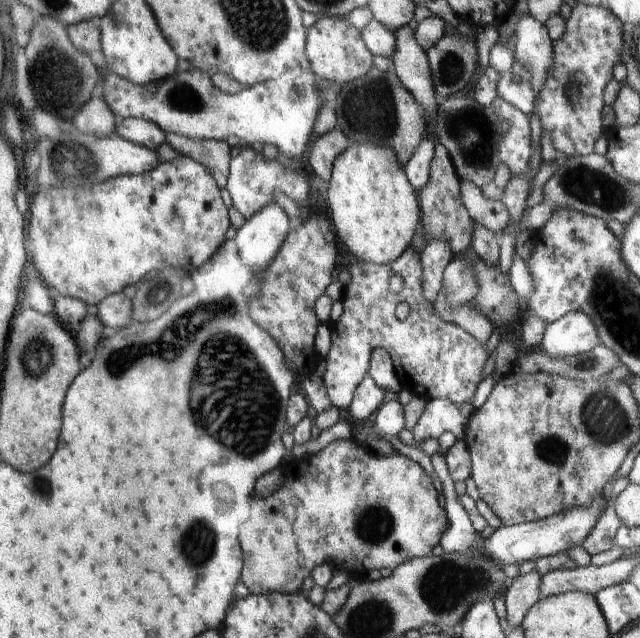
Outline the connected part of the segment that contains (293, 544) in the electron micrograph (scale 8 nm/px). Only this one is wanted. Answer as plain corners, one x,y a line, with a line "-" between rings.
335,440
323,448
320,452
306,455
296,464
290,464
284,468
284,483
278,490
272,492
266,498
254,498
252,506
250,506
249,516
242,523
240,536
240,546
243,552
243,567
241,570
240,580
249,590
249,594
263,595
271,592
281,592
284,594
292,594
300,591
302,583
308,576
311,576
312,571
316,566
324,563
332,563
338,569
344,571
352,571
362,575
370,569
380,570
381,568
390,568
394,570
409,558
414,557
429,557
431,549
440,542
441,536
448,528
447,512
440,507
438,502
439,493
436,491
432,479
420,467
416,461
402,455
398,452
392,453
390,456
374,456
357,441
350,440

